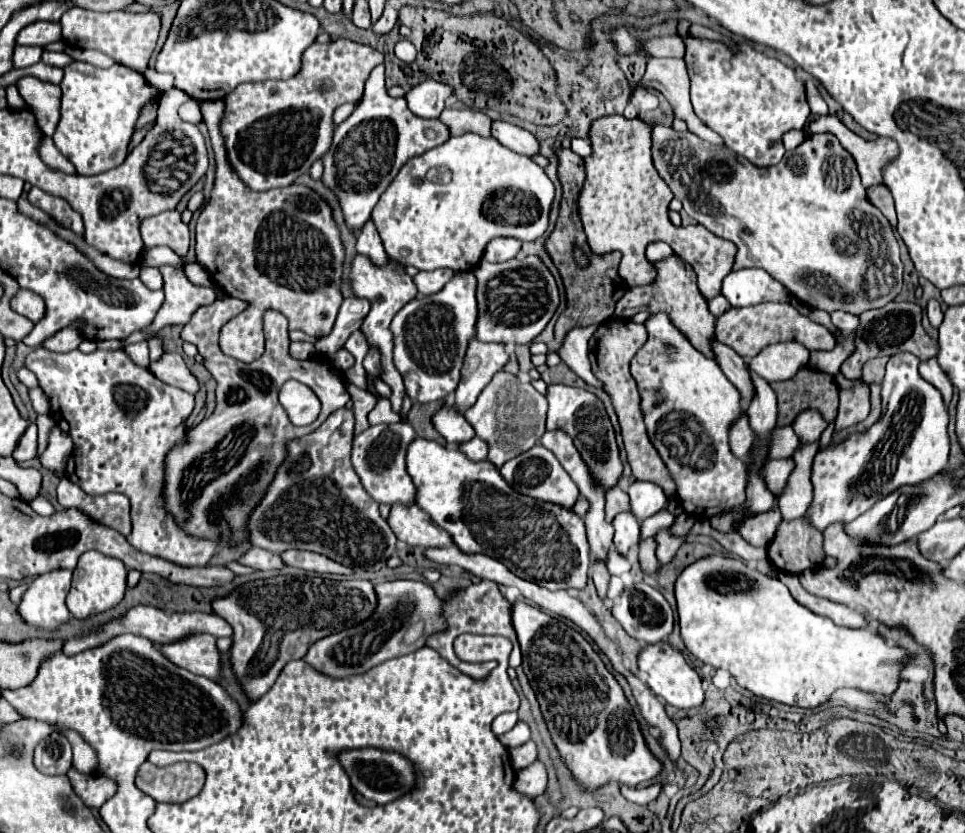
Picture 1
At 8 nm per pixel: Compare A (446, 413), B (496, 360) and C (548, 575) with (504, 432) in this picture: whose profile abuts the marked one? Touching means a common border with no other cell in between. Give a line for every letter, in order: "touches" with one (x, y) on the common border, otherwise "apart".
A: touches (469, 423)
B: touches (481, 391)
C: touches (493, 463)

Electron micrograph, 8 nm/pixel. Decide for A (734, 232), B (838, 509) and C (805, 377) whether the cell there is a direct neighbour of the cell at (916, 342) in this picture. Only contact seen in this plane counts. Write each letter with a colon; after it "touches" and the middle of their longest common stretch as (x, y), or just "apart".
A: touches (868, 309)
B: touches (907, 352)
C: touches (836, 382)

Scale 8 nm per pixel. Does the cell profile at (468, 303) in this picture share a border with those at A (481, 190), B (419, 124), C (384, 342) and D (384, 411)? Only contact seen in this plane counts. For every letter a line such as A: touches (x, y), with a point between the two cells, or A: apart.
A: touches (464, 270)
B: apart
C: touches (392, 344)
D: apart

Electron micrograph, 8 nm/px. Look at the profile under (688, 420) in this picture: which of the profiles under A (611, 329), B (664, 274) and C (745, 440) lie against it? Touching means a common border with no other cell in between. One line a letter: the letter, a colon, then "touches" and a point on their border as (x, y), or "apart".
A: touches (643, 415)
B: touches (683, 334)
C: touches (729, 440)

